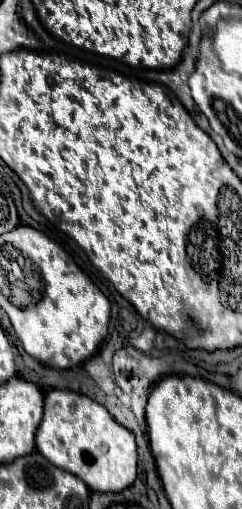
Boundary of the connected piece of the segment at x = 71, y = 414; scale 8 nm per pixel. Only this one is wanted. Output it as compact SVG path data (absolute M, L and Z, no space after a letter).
M71 390L45 394L45 414L35 434L35 446L51 464L73 472L95 492L121 492L137 476L135 436L117 424L105 406Z

